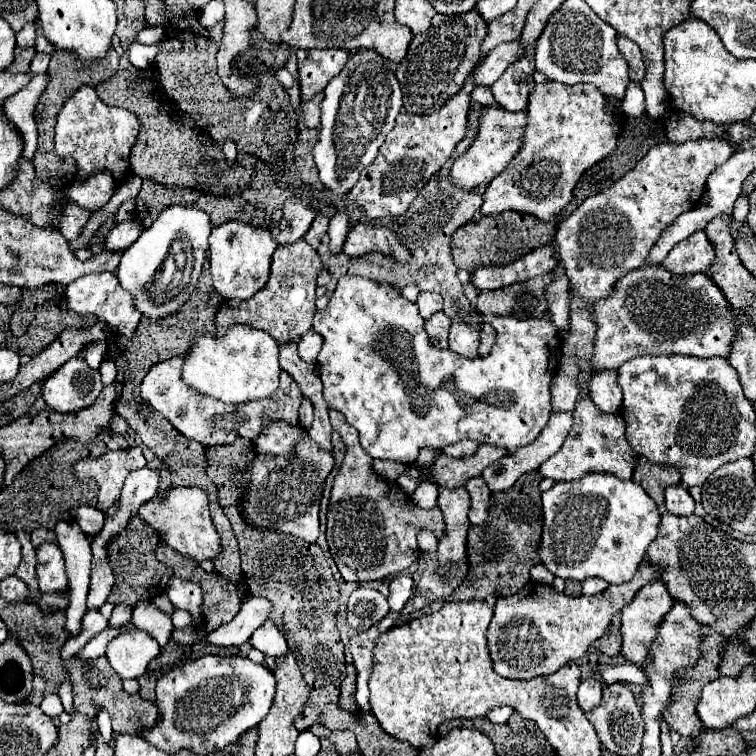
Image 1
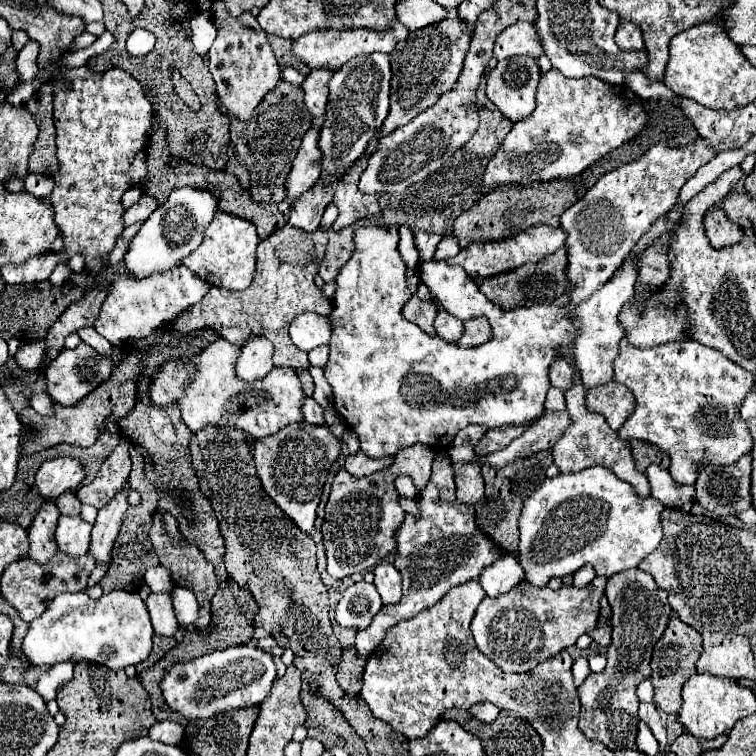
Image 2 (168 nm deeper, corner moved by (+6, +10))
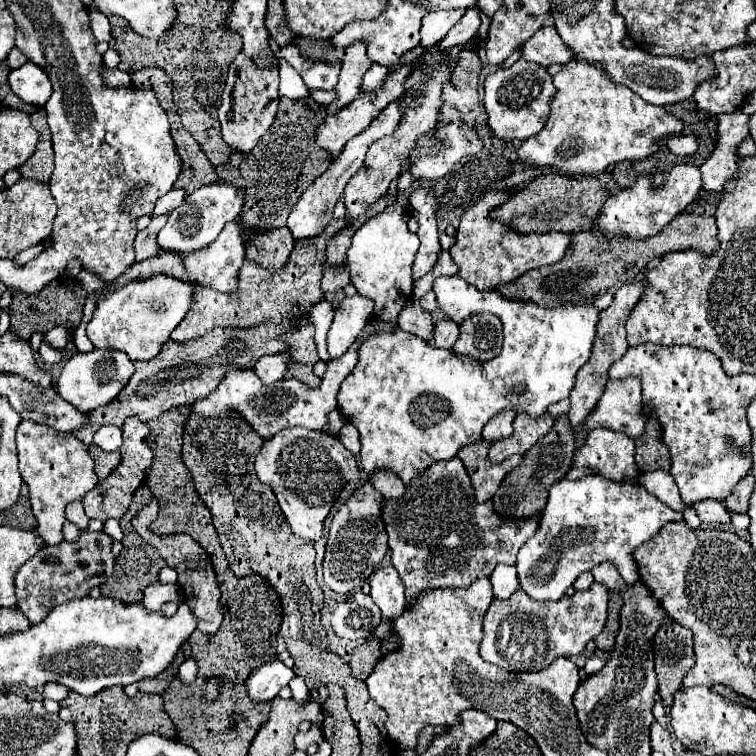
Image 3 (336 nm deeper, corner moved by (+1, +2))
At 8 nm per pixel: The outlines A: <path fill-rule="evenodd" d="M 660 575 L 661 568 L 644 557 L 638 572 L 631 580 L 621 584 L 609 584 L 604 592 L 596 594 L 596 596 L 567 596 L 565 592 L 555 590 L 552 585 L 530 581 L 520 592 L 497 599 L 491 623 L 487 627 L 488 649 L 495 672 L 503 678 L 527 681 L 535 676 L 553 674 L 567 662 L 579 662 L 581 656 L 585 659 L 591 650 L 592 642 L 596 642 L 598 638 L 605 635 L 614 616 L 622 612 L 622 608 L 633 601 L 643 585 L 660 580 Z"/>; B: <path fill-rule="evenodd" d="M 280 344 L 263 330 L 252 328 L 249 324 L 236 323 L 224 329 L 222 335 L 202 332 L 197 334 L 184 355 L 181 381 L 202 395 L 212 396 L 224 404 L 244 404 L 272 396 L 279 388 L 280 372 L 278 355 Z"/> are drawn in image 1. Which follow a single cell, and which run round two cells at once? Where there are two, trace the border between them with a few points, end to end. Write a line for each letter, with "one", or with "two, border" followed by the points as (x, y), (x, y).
A: one
B: one

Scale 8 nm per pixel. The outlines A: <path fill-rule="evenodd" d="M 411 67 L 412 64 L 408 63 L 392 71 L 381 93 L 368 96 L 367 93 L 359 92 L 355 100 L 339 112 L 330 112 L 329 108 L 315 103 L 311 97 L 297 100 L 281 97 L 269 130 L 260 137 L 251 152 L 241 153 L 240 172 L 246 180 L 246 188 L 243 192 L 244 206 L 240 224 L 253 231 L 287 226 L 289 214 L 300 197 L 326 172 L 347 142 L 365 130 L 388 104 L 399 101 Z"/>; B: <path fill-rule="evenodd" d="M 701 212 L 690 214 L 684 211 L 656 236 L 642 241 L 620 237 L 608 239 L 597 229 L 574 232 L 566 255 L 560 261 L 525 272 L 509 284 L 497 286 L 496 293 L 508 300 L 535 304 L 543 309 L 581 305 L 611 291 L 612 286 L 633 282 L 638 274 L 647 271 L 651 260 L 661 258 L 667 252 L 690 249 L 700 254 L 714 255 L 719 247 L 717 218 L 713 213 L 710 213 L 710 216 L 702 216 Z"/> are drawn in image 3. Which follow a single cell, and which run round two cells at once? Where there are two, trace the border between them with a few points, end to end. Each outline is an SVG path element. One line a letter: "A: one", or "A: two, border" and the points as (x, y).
A: two, border (328, 110), (323, 120), (315, 129), (314, 140), (330, 154), (332, 159)
B: one

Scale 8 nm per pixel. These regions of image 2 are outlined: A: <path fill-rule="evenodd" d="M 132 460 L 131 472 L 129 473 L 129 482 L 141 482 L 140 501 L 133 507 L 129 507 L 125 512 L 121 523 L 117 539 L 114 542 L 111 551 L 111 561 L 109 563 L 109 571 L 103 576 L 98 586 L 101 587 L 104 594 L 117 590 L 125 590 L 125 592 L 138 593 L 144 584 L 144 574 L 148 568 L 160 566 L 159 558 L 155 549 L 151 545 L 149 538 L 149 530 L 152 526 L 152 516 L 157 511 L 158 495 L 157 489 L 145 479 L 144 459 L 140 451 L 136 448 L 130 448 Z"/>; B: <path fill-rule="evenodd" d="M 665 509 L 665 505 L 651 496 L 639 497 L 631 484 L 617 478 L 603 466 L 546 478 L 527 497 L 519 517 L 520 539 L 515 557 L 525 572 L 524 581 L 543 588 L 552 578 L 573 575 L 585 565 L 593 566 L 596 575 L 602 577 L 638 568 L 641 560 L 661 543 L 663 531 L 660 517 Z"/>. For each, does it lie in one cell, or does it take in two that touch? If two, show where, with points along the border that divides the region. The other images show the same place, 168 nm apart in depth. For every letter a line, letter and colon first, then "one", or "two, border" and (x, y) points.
A: one
B: one

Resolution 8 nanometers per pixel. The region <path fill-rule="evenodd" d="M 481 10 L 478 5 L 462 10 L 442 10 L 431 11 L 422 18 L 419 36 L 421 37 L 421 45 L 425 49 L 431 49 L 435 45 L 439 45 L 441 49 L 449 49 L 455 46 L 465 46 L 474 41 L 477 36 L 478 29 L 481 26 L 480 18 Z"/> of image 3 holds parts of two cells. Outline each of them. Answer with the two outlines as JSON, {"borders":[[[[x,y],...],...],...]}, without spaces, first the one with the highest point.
{"borders":[[[[478,5],[467,8],[459,22],[448,31],[445,38],[442,38],[439,47],[448,50],[455,46],[465,46],[473,42],[481,26],[480,13],[481,10]]],[[[462,10],[427,12],[424,18],[422,18],[419,30],[423,48],[431,49],[431,47],[439,45],[442,38],[446,37],[448,31],[459,22],[464,13],[465,11]]]]}

